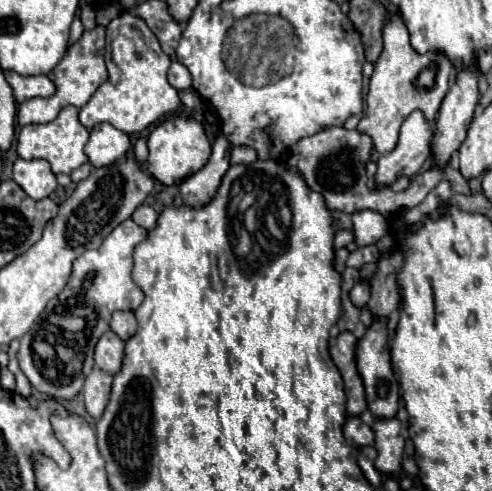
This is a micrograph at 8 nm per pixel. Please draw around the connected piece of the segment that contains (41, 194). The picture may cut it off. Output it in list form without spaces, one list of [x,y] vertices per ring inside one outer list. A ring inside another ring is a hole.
[[[17,158],[13,164],[13,180],[33,200],[47,198],[57,188],[55,174],[51,172],[51,166],[47,164],[47,160]]]

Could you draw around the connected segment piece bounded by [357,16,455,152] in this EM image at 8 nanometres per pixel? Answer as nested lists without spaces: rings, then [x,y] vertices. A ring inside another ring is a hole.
[[[389,16],[385,26],[383,26],[383,52],[379,60],[375,62],[375,72],[369,82],[369,94],[367,94],[367,116],[359,122],[357,130],[369,134],[373,138],[375,150],[377,152],[389,152],[395,148],[397,138],[399,138],[399,128],[403,120],[413,112],[421,110],[427,120],[435,120],[441,100],[445,98],[449,90],[449,80],[453,76],[455,68],[453,62],[443,54],[443,52],[425,52],[419,54],[415,48],[409,44],[409,32],[401,20],[401,16]],[[429,64],[437,66],[435,74],[435,84],[431,88],[419,88],[417,78],[421,70],[425,70]]]

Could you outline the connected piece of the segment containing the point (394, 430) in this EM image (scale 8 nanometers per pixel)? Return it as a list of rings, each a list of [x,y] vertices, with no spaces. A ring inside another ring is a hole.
[[[397,418],[389,420],[375,420],[373,426],[375,432],[375,448],[377,448],[377,460],[375,466],[383,474],[399,474],[401,468],[401,456],[405,440],[401,436],[401,424]]]

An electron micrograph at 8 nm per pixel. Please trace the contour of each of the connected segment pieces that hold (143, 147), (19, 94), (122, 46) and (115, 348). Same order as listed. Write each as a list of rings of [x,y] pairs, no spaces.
[[[141,136],[133,145],[134,156],[140,164],[145,164],[148,157],[147,138]]]
[[[5,72],[5,78],[13,88],[17,102],[25,102],[35,96],[49,98],[55,94],[55,84],[47,76],[19,76],[17,72]]]
[[[123,12],[121,16],[111,20],[105,34],[107,34],[105,60],[109,78],[79,110],[79,120],[85,128],[109,122],[117,130],[123,130],[127,134],[143,132],[145,128],[155,124],[161,116],[175,112],[181,106],[177,90],[167,82],[167,70],[171,60],[161,50],[159,40],[149,30],[145,20],[129,12]]]
[[[107,330],[95,346],[95,366],[99,366],[101,370],[105,370],[109,374],[117,374],[121,370],[121,362],[123,362],[123,346],[125,346],[125,342],[119,340],[119,336],[115,336],[115,332]]]

